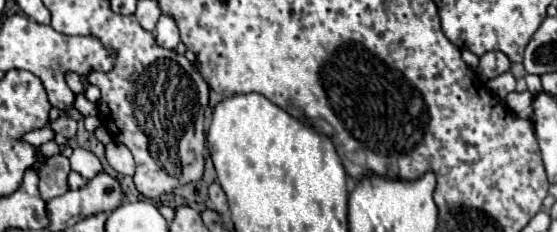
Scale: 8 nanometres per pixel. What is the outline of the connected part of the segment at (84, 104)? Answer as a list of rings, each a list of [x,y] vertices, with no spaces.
[[[78,94],[78,96],[76,96],[74,106],[76,106],[84,116],[98,116],[98,106],[96,106],[94,102],[90,102],[84,94]]]

